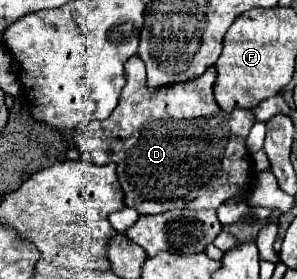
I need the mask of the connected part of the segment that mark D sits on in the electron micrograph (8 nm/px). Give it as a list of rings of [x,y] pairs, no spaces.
[[[130,57],[124,67],[126,85],[112,115],[106,121],[80,125],[74,133],[76,145],[80,147],[84,159],[96,165],[114,161],[118,165],[118,181],[124,189],[124,203],[128,207],[134,207],[140,215],[166,213],[176,207],[218,209],[222,203],[242,197],[252,175],[246,137],[256,119],[252,119],[252,113],[248,109],[234,109],[232,115],[222,113],[214,99],[216,69],[208,67],[206,73],[194,81],[162,87],[152,93],[146,87],[146,67],[140,57]]]

